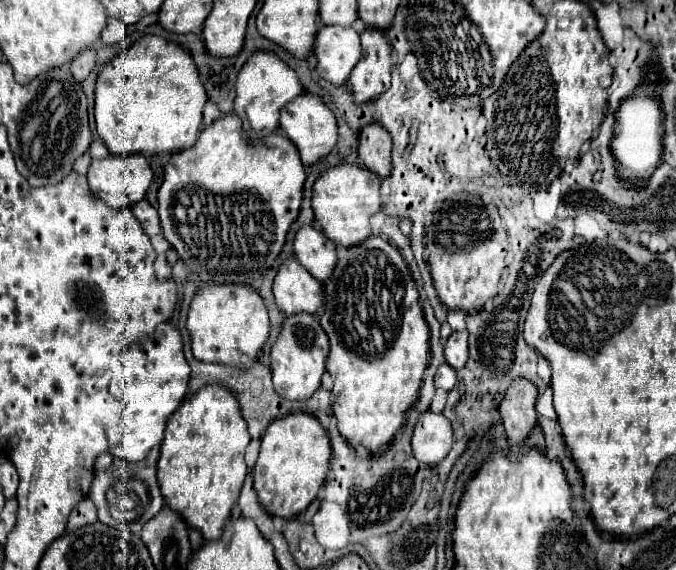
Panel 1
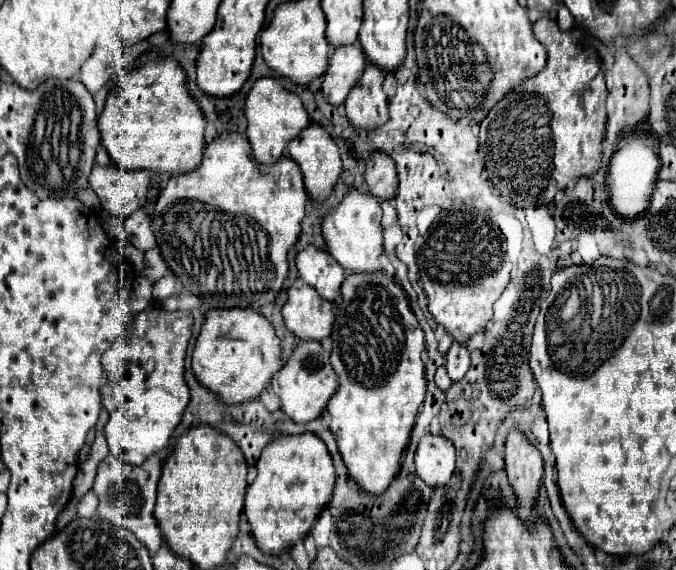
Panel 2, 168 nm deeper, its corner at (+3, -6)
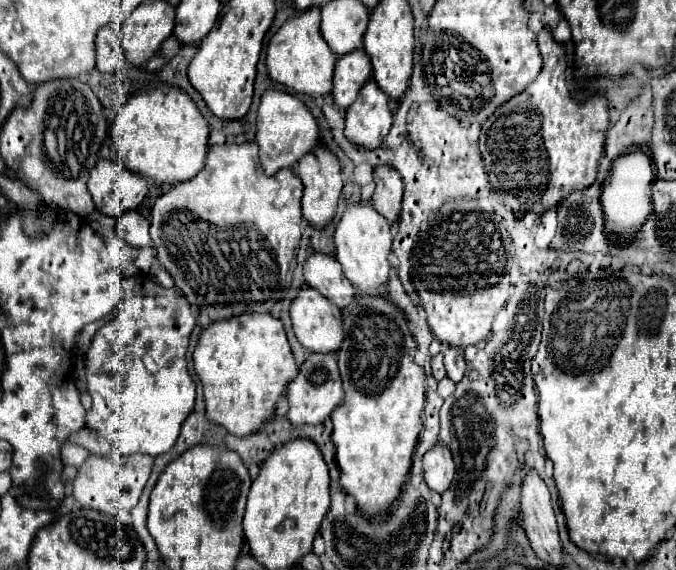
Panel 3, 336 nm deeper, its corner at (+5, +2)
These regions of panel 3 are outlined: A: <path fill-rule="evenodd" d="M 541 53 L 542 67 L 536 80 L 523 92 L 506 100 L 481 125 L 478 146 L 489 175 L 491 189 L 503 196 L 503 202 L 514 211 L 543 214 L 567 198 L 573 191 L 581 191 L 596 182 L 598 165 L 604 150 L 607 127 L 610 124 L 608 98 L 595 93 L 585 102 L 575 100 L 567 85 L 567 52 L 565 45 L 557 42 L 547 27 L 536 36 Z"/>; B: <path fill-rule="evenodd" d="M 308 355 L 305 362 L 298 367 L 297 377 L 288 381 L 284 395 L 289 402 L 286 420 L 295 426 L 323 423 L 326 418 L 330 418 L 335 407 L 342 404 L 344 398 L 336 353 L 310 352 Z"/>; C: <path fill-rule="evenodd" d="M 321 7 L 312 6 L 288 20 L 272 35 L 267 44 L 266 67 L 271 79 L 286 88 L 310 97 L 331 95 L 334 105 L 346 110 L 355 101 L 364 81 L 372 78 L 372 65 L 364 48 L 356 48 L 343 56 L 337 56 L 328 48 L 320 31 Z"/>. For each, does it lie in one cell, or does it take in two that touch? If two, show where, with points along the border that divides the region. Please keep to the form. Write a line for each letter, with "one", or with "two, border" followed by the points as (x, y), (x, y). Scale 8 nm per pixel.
A: one
B: one
C: two, border (338, 57), (335, 60), (331, 76), (330, 93)

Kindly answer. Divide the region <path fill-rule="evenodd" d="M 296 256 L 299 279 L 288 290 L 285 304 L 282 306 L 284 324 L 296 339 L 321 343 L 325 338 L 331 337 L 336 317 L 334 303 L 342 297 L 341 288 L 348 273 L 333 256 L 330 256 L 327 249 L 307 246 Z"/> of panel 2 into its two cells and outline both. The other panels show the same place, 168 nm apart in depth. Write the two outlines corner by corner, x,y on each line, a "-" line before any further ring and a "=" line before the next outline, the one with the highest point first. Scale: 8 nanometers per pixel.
307,246
296,255
298,276
317,294
332,303
342,297
341,288
348,273
330,256
327,249
=
297,279
288,290
282,317
287,330
300,341
320,342
331,337
334,303
324,300
303,279

